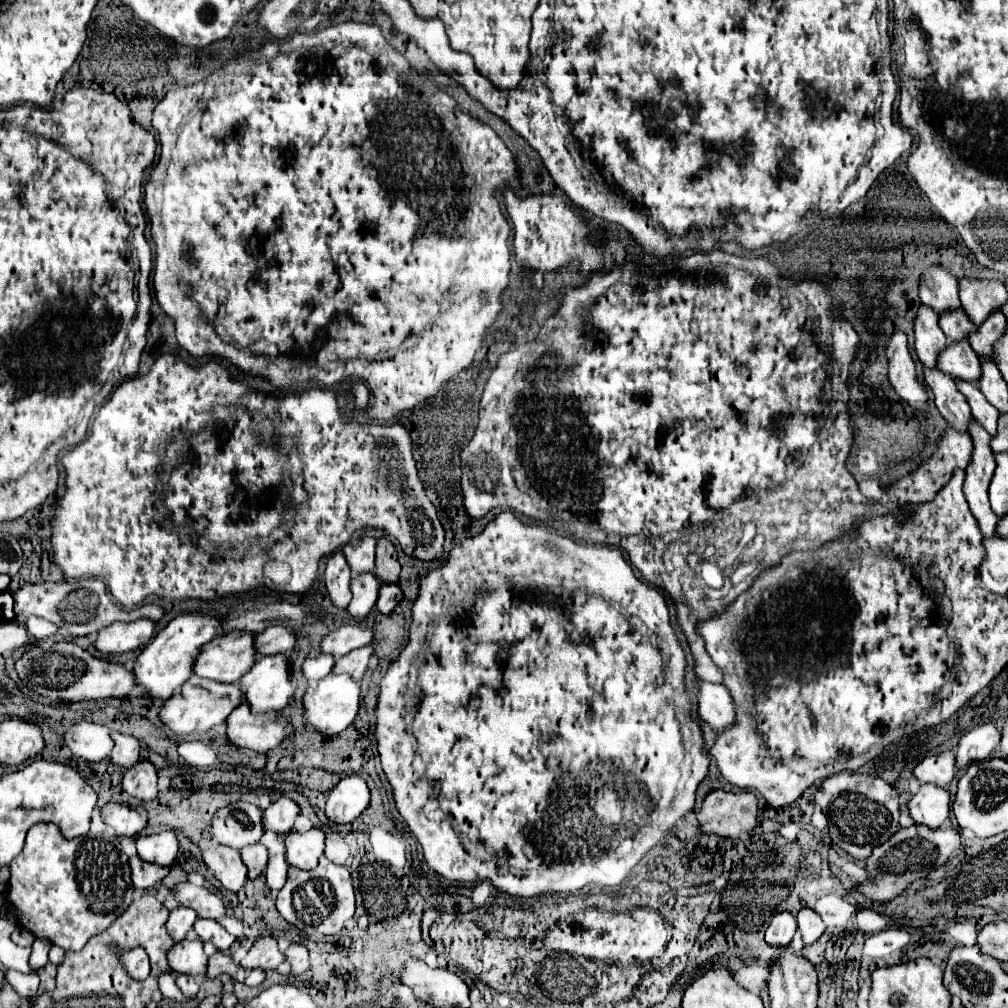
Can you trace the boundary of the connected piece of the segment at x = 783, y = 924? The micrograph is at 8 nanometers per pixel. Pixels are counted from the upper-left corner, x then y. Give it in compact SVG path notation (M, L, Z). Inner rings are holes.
M790 911L778 913L778 915L774 915L774 919L770 921L770 925L766 929L766 941L770 945L786 945L792 941L796 927L798 927L796 919Z

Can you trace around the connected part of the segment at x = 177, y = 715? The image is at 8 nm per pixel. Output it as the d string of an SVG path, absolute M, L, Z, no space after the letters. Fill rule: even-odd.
M192 675L184 687L180 687L170 699L164 701L160 719L178 735L188 735L192 731L208 731L222 723L226 723L228 715L242 703L240 699L240 687L234 683L218 683L212 679L200 679L198 675Z

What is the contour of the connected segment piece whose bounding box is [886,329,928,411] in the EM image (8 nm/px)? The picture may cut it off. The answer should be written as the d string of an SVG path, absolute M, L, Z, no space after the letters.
M896 329L892 333L892 339L886 347L886 357L888 357L888 381L896 389L900 399L910 403L916 411L926 411L928 395L924 387L916 381L916 369L908 353L908 341L904 331Z

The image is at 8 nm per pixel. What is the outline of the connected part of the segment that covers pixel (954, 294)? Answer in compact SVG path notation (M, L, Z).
M930 265L920 279L920 301L932 307L936 313L958 309L958 281L942 265Z

